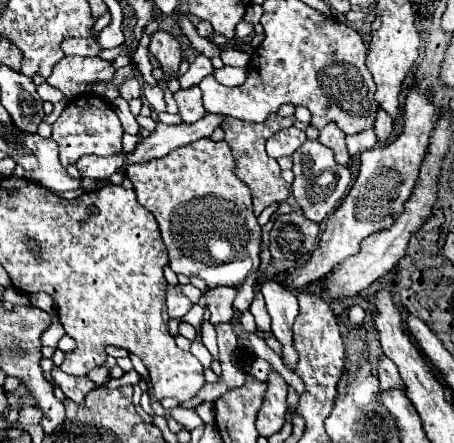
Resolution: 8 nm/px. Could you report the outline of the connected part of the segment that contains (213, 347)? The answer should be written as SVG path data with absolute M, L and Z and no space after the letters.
M203 321L202 326L202 343L207 347L212 357L219 361L219 349L216 340L215 327L207 321Z

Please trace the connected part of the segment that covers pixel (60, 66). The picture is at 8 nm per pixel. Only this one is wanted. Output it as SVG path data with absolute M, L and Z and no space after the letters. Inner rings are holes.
M63 57L47 77L47 83L61 89L67 99L75 99L85 93L89 83L111 81L115 71L113 63L101 57Z

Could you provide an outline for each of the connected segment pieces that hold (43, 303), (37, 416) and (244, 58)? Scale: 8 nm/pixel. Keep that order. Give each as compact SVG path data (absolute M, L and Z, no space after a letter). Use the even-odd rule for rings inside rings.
M44 292L34 294L34 302L31 302L32 306L36 306L49 314L57 314L57 306L54 303L52 297Z
M27 407L19 413L19 423L39 423L43 417L39 407Z
M233 49L222 51L220 53L220 58L225 65L246 69L248 69L249 63L251 62L251 56L249 54Z

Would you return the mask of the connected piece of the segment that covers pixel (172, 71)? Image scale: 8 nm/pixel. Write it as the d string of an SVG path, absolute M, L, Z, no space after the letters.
M157 30L157 33L151 37L149 50L161 63L163 73L167 77L175 77L181 65L181 43L173 35L163 30Z

